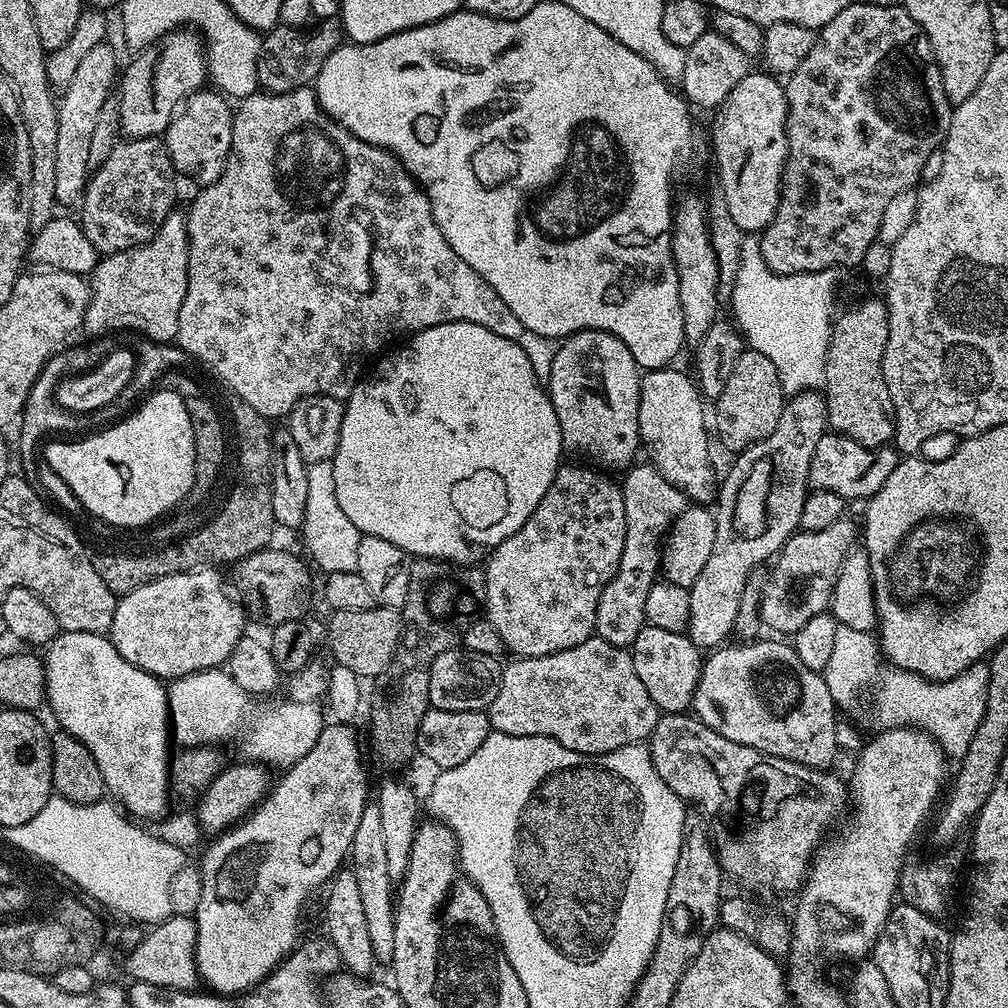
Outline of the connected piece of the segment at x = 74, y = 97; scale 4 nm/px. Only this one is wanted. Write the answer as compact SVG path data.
M105 42L94 46L94 50L90 50L90 54L82 58L82 62L78 62L74 78L70 78L58 100L58 159L54 194L57 205L64 210L75 209L83 201L84 191L88 189L90 141L94 134L94 125L102 106L113 95L114 85L118 80L116 52L110 45L111 43Z

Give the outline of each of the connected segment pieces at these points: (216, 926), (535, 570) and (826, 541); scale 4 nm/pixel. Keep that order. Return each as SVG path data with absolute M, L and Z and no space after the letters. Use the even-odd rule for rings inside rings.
M335 722L325 723L324 729L320 732L318 742L314 742L314 750L306 754L297 764L283 773L284 777L280 781L275 781L274 787L268 795L256 805L254 811L245 816L242 822L232 825L231 828L219 833L216 840L204 852L204 857L200 860L200 901L196 904L194 919L196 922L196 970L201 981L204 980L209 989L217 994L235 997L243 994L261 984L279 964L292 953L301 939L300 919L304 916L304 907L308 904L308 899L316 891L323 889L331 881L332 877L340 871L345 863L346 857L352 849L354 834L358 829L359 818L362 816L364 805L370 800L370 788L368 792L368 778L364 774L364 764L360 761L360 748L356 745L356 740L351 736L349 725L337 724Z
M562 466L550 482L550 490L538 502L534 514L510 538L491 549L484 569L483 615L498 630L505 649L513 657L545 656L566 650L574 643L572 608L594 610L602 590L618 570L622 558L622 542L626 542L626 506L620 493L621 485L603 476L595 467Z
M848 518L834 522L834 526L826 526L826 530L797 531L791 536L776 553L770 582L762 593L760 619L763 627L773 628L776 634L795 634L810 622L810 618L829 611L838 570L857 540L857 525Z

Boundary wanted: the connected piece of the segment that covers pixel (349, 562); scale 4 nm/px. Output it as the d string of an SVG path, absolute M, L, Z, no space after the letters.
M331 460L308 465L306 474L306 518L302 525L304 544L312 558L311 563L321 568L321 573L354 572L358 566L358 542L362 533L342 510L338 494L334 494L334 466Z

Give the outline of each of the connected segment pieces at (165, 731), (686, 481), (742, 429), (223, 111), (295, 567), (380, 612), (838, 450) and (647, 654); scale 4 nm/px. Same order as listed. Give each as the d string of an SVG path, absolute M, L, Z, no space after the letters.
M61 631L52 639L52 643L47 645L46 652L48 656L43 657L44 668L48 674L46 704L49 709L52 707L52 712L60 723L57 725L74 738L78 738L78 742L82 742L94 754L94 760L98 762L98 768L104 775L105 789L111 795L113 792L117 796L115 799L133 817L145 816L146 819L152 820L151 822L159 821L169 811L167 808L170 808L170 717L165 685L146 670L138 670L138 666L126 662L126 658L118 654L111 639L104 634Z
M665 366L645 371L640 378L640 405L638 406L638 426L640 427L640 443L643 451L648 451L647 459L652 467L659 470L662 478L666 478L676 488L684 491L689 501L700 506L708 506L715 501L718 491L718 476L712 473L712 460L708 457L708 436L710 440L710 424L704 421L705 401L700 395L699 387L691 375L683 376L675 372L675 367Z
M751 350L740 353L738 362L734 362L734 370L730 378L726 378L726 386L722 394L714 402L716 408L716 424L714 420L714 436L720 439L720 444L724 448L729 448L732 454L739 454L751 444L756 444L759 440L765 440L770 434L774 434L774 426L778 426L778 418L782 418L782 410L786 403L786 393L782 382L778 378L778 370L766 354L758 354Z
M201 90L189 96L170 122L166 133L168 157L172 159L173 169L179 175L181 172L184 176L193 176L200 186L213 184L222 170L226 170L232 145L233 105L219 91L208 91Z
M269 546L262 549L261 552L250 554L238 564L238 568L248 572L244 576L243 603L250 609L251 615L253 612L254 615L261 616L268 626L275 626L291 620L304 620L307 617L308 607L312 604L312 576L308 573L309 565L307 563L304 565L294 553L283 552L282 549L276 547Z
M377 606L370 610L338 610L329 615L328 642L332 646L332 660L354 670L361 678L375 678L390 666L400 644L402 616L397 609Z
M826 434L814 446L814 458L810 462L809 485L813 489L834 490L834 494L843 496L845 501L872 497L890 478L898 463L898 452L895 447L867 448L854 442L848 436Z
M648 624L634 638L630 646L634 670L646 686L646 694L655 702L661 713L687 713L692 708L692 699L698 686L698 678L702 667L702 652L688 635L674 630L662 630L658 626Z

